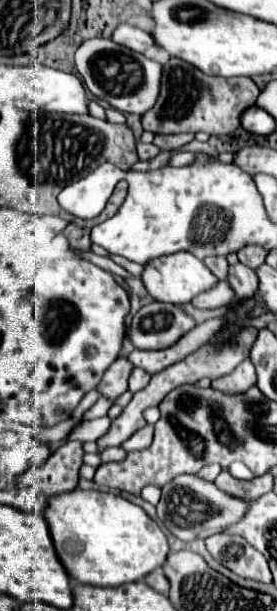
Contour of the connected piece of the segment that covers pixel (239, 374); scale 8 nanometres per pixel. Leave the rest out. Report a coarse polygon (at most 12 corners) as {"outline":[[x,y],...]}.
{"outline":[[250,358],[234,372],[212,380],[212,388],[242,394],[256,384]]}

